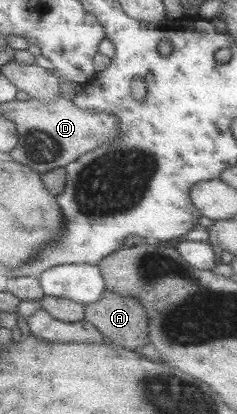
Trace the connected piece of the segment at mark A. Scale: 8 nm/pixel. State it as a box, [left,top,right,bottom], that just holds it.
[85,290,151,351]

